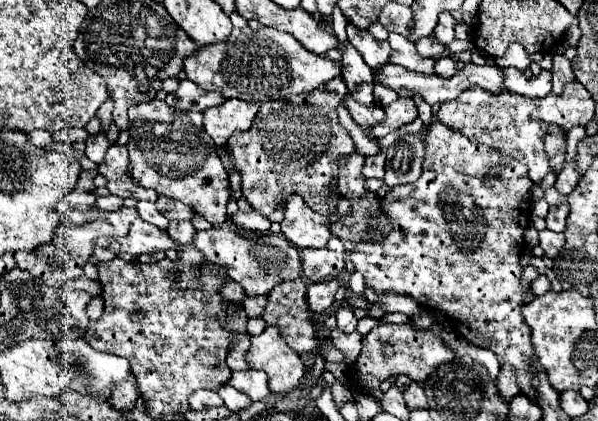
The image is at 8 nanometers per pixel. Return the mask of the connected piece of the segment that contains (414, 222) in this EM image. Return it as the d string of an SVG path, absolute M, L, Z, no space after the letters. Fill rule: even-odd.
M432 121L424 139L420 179L410 185L392 187L380 203L392 225L390 235L378 243L358 243L350 253L350 261L378 297L384 297L384 291L408 295L416 299L420 307L446 315L454 331L466 341L492 349L500 363L510 363L514 367L520 391L536 403L530 387L534 375L534 369L530 367L534 347L530 343L530 327L520 313L524 295L520 273L524 269L518 263L524 245L524 231L530 225L530 187L532 181L528 177L528 167L522 161L508 157L506 165L502 165L498 149L474 145L466 135L452 131L440 121ZM484 177L490 179L490 185L482 181Z

